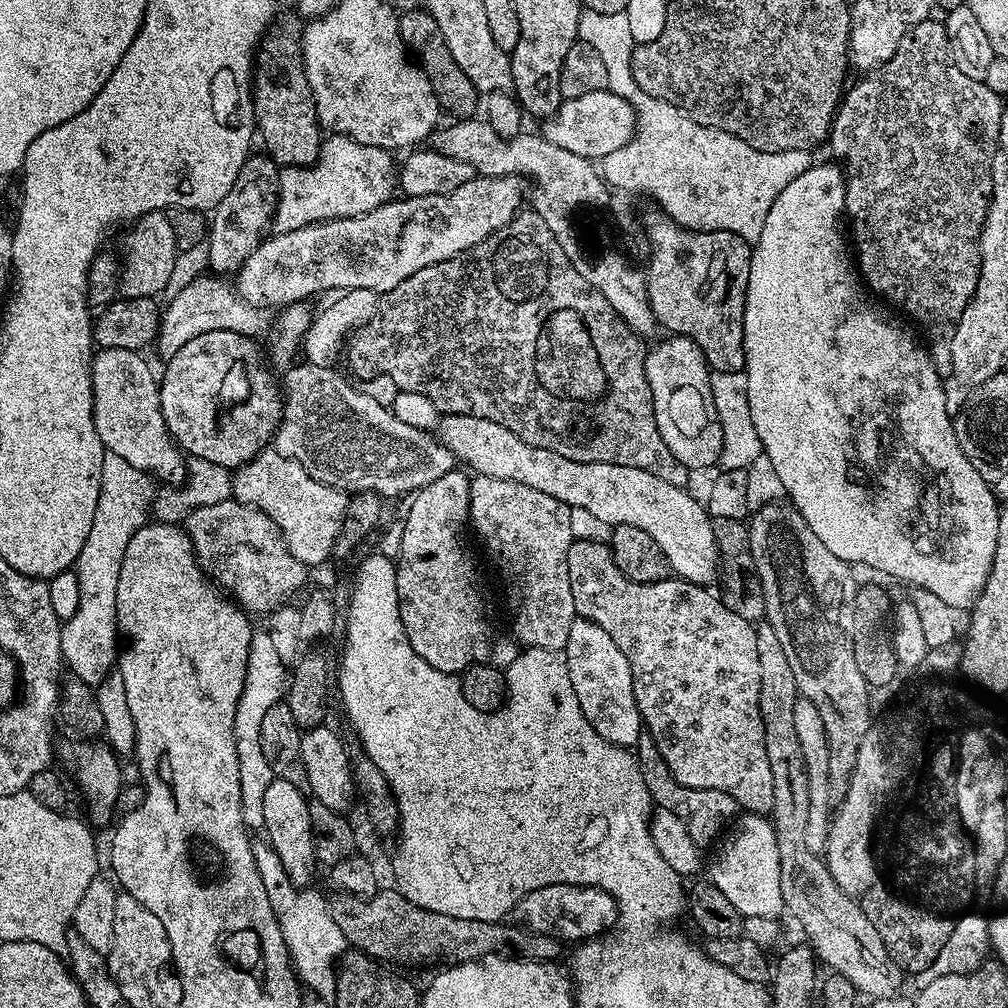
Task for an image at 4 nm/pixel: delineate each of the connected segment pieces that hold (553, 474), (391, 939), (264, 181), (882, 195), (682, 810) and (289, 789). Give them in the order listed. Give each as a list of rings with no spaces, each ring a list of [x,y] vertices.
[[[443,415],[438,422],[438,436],[459,463],[464,463],[473,473],[490,478],[513,480],[522,486],[530,486],[530,490],[538,490],[542,494],[550,494],[550,498],[558,498],[558,502],[567,504],[569,508],[585,508],[590,514],[602,518],[602,522],[610,525],[629,524],[638,526],[638,530],[646,530],[654,542],[668,559],[668,567],[673,573],[681,576],[681,581],[688,584],[708,586],[717,579],[718,561],[716,559],[716,543],[712,530],[713,518],[707,507],[700,504],[688,493],[688,490],[678,486],[670,486],[670,482],[662,482],[662,478],[654,478],[646,470],[638,470],[634,466],[618,466],[598,461],[578,461],[571,455],[563,456],[555,452],[552,446],[540,447],[527,444],[518,435],[511,433],[505,426],[497,422],[476,418],[474,415]]]
[[[389,890],[389,892],[380,892],[377,896],[372,896],[369,900],[360,900],[364,898],[357,898],[352,894],[340,894],[340,897],[335,901],[331,901],[331,911],[334,916],[335,922],[338,922],[338,927],[342,930],[342,934],[345,935],[347,943],[351,945],[353,949],[362,951],[366,953],[367,956],[375,958],[377,961],[385,962],[384,960],[393,960],[396,964],[420,964],[423,960],[432,960],[435,956],[444,955],[448,962],[459,962],[461,960],[480,960],[484,956],[484,952],[504,952],[504,954],[512,954],[512,956],[517,956],[520,959],[528,959],[530,961],[542,961],[544,963],[551,963],[557,961],[562,948],[564,948],[563,943],[555,939],[550,935],[538,934],[537,932],[532,932],[522,926],[513,924],[514,926],[508,924],[505,921],[490,921],[490,922],[478,922],[477,920],[466,920],[464,918],[450,918],[444,914],[434,914],[433,912],[427,912],[422,910],[418,906],[414,906],[414,902],[410,902],[406,897],[404,897],[401,892],[395,890]]]
[[[249,155],[238,178],[234,178],[234,186],[230,186],[230,194],[226,194],[226,198],[222,198],[222,202],[218,202],[211,213],[206,241],[206,264],[213,273],[239,272],[246,258],[250,258],[250,254],[273,227],[281,169],[271,156],[256,155]]]
[[[929,18],[916,24],[905,34],[898,50],[887,62],[861,75],[859,79],[853,88],[851,85],[845,91],[840,107],[836,109],[836,115],[832,118],[830,133],[832,152],[842,165],[844,174],[844,210],[847,223],[848,220],[852,223],[850,240],[854,245],[854,260],[863,283],[877,297],[880,295],[881,301],[889,300],[893,304],[891,305],[893,309],[903,308],[905,314],[909,316],[907,317],[909,321],[917,321],[915,327],[917,329],[920,327],[924,331],[923,339],[938,374],[946,378],[950,374],[950,342],[954,338],[958,318],[962,318],[962,310],[966,310],[980,277],[980,231],[988,213],[988,200],[992,197],[992,155],[996,153],[1000,123],[1006,104],[998,94],[994,94],[994,90],[990,90],[990,86],[984,84],[983,80],[966,78],[966,74],[962,74],[962,70],[958,70],[958,66],[952,64],[948,51],[948,35],[943,23],[936,18]]]
[[[647,730],[641,731],[638,742],[634,745],[634,755],[640,769],[642,778],[646,782],[646,790],[650,790],[653,801],[659,807],[670,810],[675,816],[683,822],[694,839],[696,845],[701,848],[711,847],[713,842],[723,833],[723,830],[729,825],[729,822],[737,815],[738,805],[734,798],[722,790],[706,790],[705,788],[687,788],[677,782],[670,774],[654,738]]]
[[[273,778],[270,786],[266,786],[266,795],[262,802],[263,831],[268,832],[267,843],[277,852],[286,874],[297,886],[311,885],[312,871],[317,871],[318,868],[312,841],[309,801],[309,797],[298,790],[298,786]]]

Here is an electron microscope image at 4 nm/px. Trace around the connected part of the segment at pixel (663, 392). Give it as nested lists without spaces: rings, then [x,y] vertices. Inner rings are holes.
[[[672,334],[667,338],[669,340],[647,349],[644,357],[646,382],[650,386],[654,410],[659,414],[656,421],[662,442],[666,442],[676,460],[692,470],[696,460],[704,460],[708,456],[707,450],[700,445],[704,436],[716,438],[720,434],[720,426],[712,411],[712,395],[708,385],[710,369],[702,350],[689,336]],[[688,412],[692,412],[692,416],[688,416]]]

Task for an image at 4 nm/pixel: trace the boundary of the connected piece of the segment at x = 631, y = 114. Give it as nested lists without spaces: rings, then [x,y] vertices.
[[[610,91],[582,94],[582,98],[564,100],[555,114],[543,121],[542,135],[557,146],[570,150],[593,162],[604,159],[606,154],[614,154],[636,132],[636,111],[618,94]]]

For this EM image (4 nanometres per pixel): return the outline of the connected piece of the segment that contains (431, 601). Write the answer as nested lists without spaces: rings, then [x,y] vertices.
[[[453,470],[442,474],[442,478],[430,482],[430,486],[420,489],[411,497],[412,505],[402,517],[404,529],[396,570],[396,607],[400,609],[400,621],[414,654],[430,662],[434,670],[453,674],[463,674],[471,664],[490,663],[501,670],[507,669],[514,662],[518,651],[515,639],[492,640],[488,620],[484,617],[484,600],[476,589],[476,576],[472,573],[472,564],[464,549],[464,528],[466,532],[469,523],[469,483],[467,471]]]

